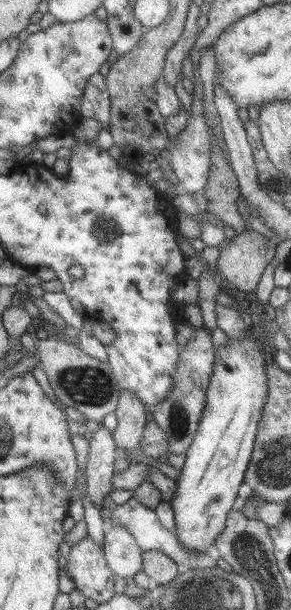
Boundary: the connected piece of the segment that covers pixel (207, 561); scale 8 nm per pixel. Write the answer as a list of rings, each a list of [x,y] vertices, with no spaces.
[[[130,496],[130,499],[122,505],[117,505],[116,509],[110,514],[110,523],[116,526],[121,526],[135,540],[138,550],[142,552],[157,550],[164,556],[167,556],[174,564],[182,564],[188,570],[208,570],[216,568],[217,565],[206,553],[197,553],[185,549],[176,538],[174,531],[165,529],[159,523],[157,515],[152,510],[136,501],[135,497]]]

